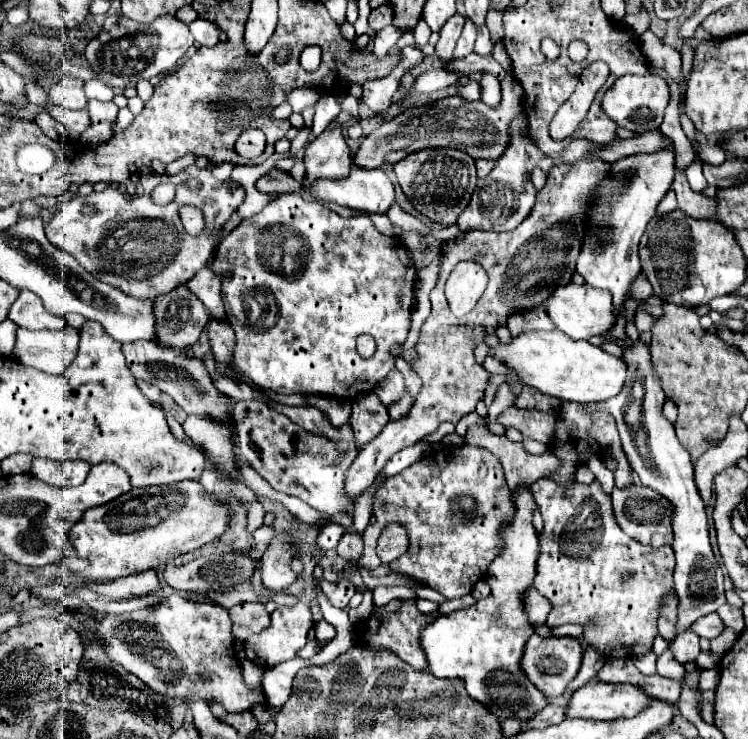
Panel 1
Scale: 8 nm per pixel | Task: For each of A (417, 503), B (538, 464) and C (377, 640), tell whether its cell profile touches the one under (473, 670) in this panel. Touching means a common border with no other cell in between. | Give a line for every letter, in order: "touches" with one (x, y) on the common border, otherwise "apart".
A: touches (502, 535)
B: touches (521, 486)
C: touches (420, 642)

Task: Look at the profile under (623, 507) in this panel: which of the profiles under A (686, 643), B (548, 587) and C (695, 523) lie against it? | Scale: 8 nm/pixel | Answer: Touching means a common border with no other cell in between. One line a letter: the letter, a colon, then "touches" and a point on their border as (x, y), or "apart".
A: apart
B: touches (628, 534)
C: touches (669, 502)

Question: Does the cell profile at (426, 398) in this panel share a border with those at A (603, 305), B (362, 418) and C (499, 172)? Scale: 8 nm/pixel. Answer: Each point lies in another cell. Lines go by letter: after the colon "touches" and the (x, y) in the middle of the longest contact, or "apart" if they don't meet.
A: touches (554, 288)
B: touches (376, 436)
C: touches (523, 221)

